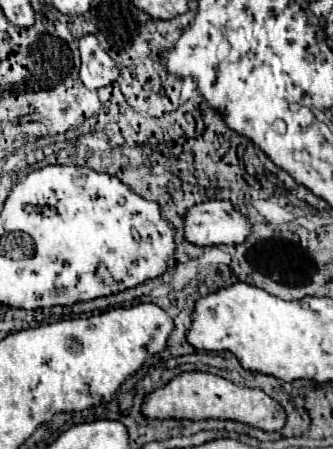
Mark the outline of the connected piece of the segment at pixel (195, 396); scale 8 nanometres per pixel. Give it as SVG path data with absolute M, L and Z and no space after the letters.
M184 372L168 382L164 388L146 396L142 414L148 418L178 418L178 420L236 420L260 428L264 432L278 432L286 424L284 408L258 388L242 388L208 372Z

